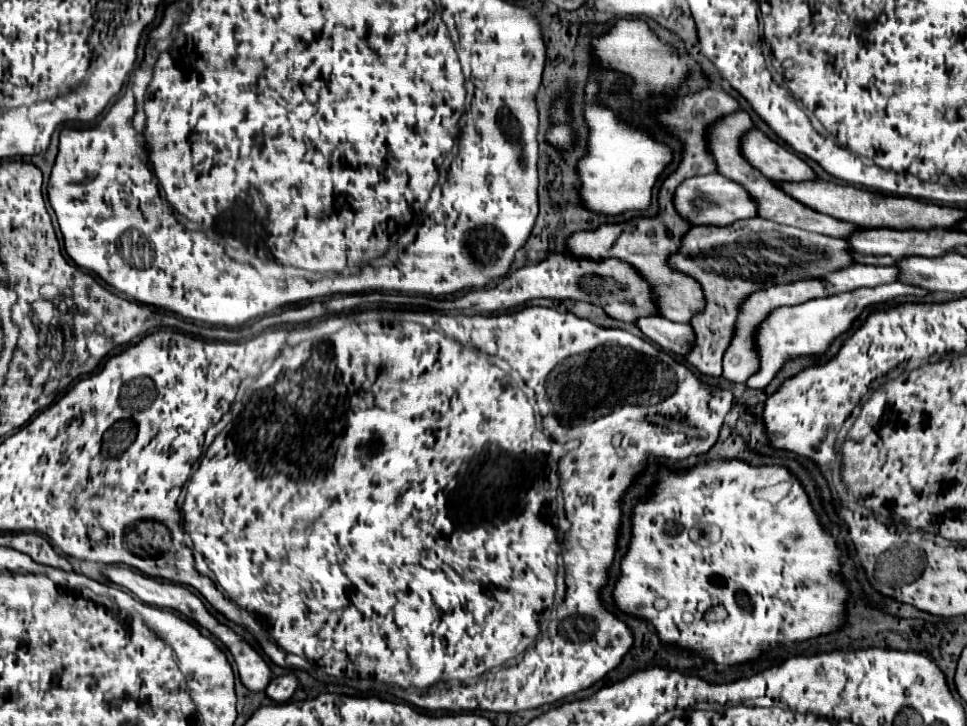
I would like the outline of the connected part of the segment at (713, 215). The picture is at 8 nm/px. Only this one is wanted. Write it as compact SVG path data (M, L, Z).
M705 174L683 180L673 194L673 206L679 212L679 216L689 224L723 226L743 216L755 216L755 204L747 200L747 192L743 192L739 184L731 184L731 180L723 180L723 176L719 174Z

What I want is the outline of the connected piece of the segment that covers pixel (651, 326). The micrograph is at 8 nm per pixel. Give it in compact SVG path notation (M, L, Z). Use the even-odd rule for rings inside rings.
M643 316L643 318L637 318L635 324L647 338L651 338L663 350L675 352L675 354L681 354L681 356L691 346L691 340L695 340L691 336L689 324L671 322L663 316Z

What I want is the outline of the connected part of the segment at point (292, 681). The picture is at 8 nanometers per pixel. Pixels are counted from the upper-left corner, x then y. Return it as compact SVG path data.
M285 674L285 676L277 676L269 682L269 686L265 688L265 694L273 700L273 702L287 702L295 688L297 688L297 678L295 674Z

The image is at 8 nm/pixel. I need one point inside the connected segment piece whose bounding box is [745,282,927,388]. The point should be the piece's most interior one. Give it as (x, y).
(808, 328)

